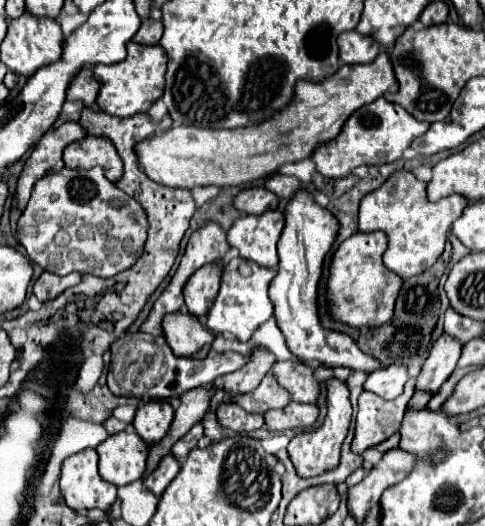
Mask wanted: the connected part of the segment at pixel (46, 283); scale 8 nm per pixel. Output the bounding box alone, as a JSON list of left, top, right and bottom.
[34,272,82,302]

